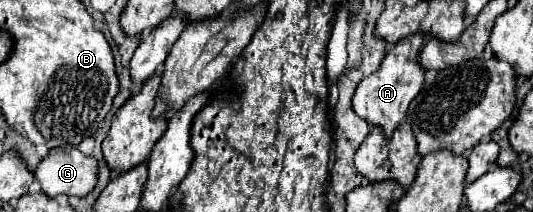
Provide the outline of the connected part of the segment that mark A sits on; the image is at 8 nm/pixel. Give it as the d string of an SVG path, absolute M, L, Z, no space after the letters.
M411 34L403 40L399 40L395 46L391 46L385 54L385 58L381 60L381 66L377 72L373 72L371 76L363 78L353 94L353 110L359 118L367 120L369 124L381 126L383 132L387 134L387 138L391 136L391 132L405 120L407 108L411 104L411 100L419 94L423 80L425 80L425 70L419 64L419 52L421 46L425 42L423 34Z

